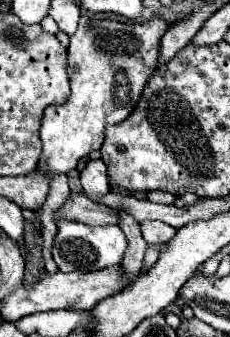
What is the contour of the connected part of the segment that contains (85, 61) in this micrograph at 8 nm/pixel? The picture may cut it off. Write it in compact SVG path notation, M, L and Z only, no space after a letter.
M81 16L77 32L69 44L69 78L71 96L61 106L49 106L41 122L43 152L37 172L43 176L67 174L77 168L81 156L99 150L105 140L105 126L123 122L135 108L143 86L153 74L159 40L167 32L163 18L151 22L115 22L89 20Z

